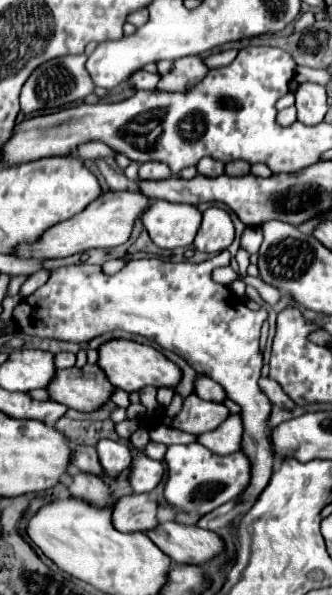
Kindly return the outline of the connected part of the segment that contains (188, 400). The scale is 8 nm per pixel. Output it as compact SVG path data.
M189 395L183 399L183 407L179 415L175 415L169 423L171 429L179 429L185 433L201 435L207 431L213 431L213 427L219 427L219 423L229 415L229 409L221 403L203 401L197 395Z

